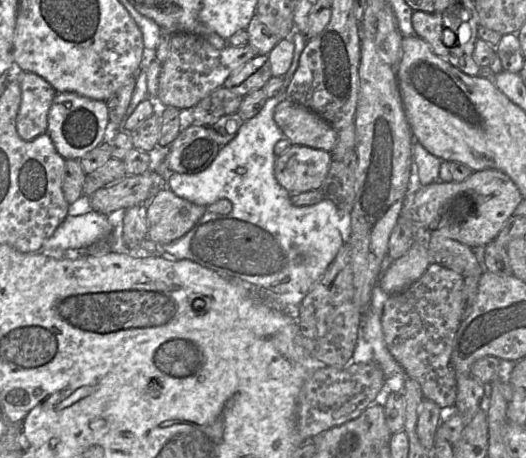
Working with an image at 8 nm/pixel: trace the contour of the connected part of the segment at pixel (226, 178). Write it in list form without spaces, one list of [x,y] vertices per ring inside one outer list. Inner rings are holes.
[[[294,31],[290,38],[294,43],[294,57],[283,77],[284,91],[268,99],[256,116],[245,121],[237,135],[228,144],[220,147],[217,156],[206,169],[194,174],[168,174],[166,187],[178,197],[205,207],[205,212],[185,235],[169,244],[161,245],[166,253],[177,260],[191,260],[215,271],[220,276],[239,278],[279,294],[309,292],[323,277],[344,242],[348,242],[352,230],[351,214],[339,209],[327,198],[314,205],[293,205],[290,201],[291,194],[280,186],[274,175],[276,161],[274,147],[284,137],[274,121],[274,111],[276,106],[286,98],[286,90],[308,42],[306,36],[299,31]],[[220,199],[228,199],[232,203],[231,212],[218,213],[210,210],[210,206]]]

